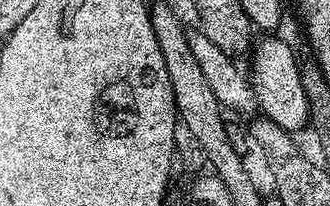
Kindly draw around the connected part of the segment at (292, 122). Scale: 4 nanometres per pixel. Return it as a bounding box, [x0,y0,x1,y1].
[250,35,309,131]

